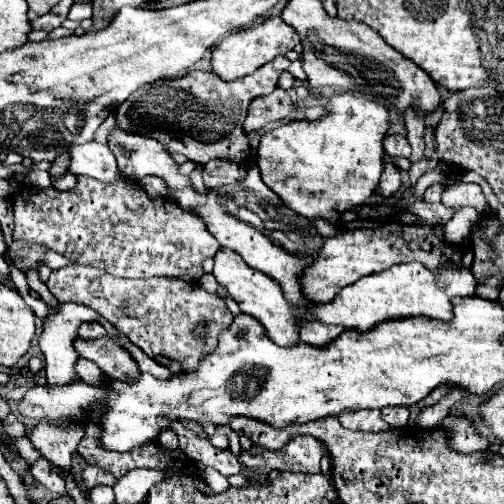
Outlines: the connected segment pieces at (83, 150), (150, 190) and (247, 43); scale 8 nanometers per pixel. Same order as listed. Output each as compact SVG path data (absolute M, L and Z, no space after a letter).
M98 142L74 144L68 148L68 154L70 154L68 172L86 174L100 182L118 180L120 172L116 166L116 158L106 144L98 144Z
M146 176L142 178L142 188L146 190L146 194L150 198L158 198L158 196L164 196L166 194L166 186L162 184L162 180L158 180L156 176Z
M270 16L262 24L240 30L240 32L228 36L224 44L218 44L216 50L212 52L212 70L218 72L218 76L222 76L224 80L236 80L236 78L248 76L250 72L258 70L262 64L274 60L276 56L284 56L296 44L300 44L298 32L292 26L288 26L280 16L276 16L276 18Z

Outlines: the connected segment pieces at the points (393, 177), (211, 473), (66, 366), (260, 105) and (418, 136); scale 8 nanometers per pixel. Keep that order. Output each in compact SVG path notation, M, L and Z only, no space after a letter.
M385 159L384 172L382 172L380 184L378 184L378 188L374 190L374 194L388 198L388 196L394 196L400 186L402 186L402 178L399 167L391 159Z
M206 468L206 470L202 472L202 480L204 480L210 488L214 488L216 492L226 492L226 488L230 488L228 480L226 480L218 470L214 470L214 468Z
M60 304L56 310L50 310L50 314L42 326L42 334L40 334L40 350L46 358L48 384L68 384L68 382L78 380L78 374L74 370L74 362L78 358L78 352L74 350L74 338L78 336L76 330L78 330L78 324L82 324L82 322L99 322L111 336L129 340L126 335L114 328L107 320L98 316L94 310L90 310L82 304Z
M276 88L268 96L258 96L252 100L248 108L248 116L244 122L244 132L252 134L262 130L270 122L284 120L292 112L292 100L286 90Z
M408 108L404 114L406 120L406 130L408 130L408 142L412 146L412 156L410 162L420 162L424 156L424 128L426 128L426 120L424 116L420 116L416 110Z

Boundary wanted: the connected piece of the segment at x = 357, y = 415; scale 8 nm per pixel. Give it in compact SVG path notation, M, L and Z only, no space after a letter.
M360 410L360 412L344 412L338 418L350 430L364 430L364 432L382 432L390 426L382 420L380 410Z

